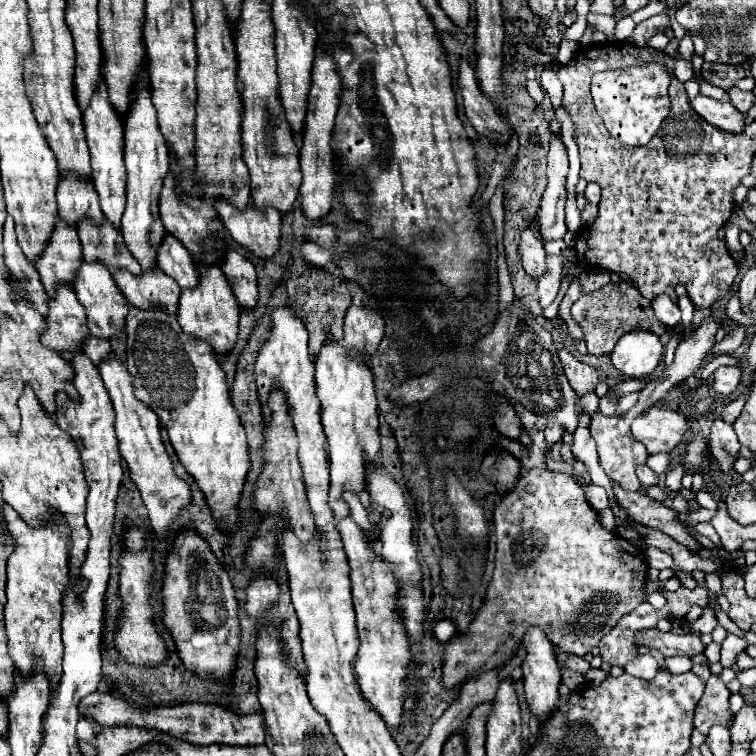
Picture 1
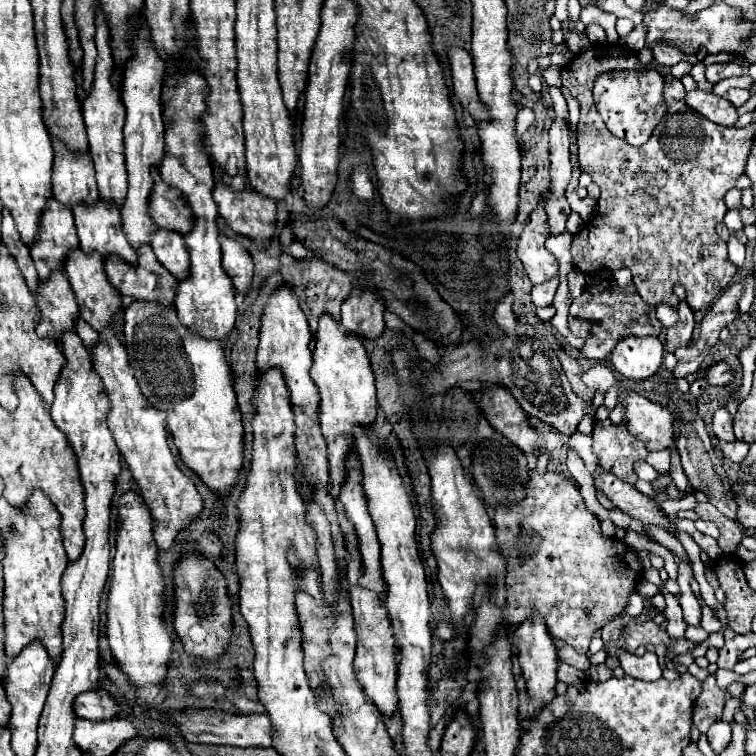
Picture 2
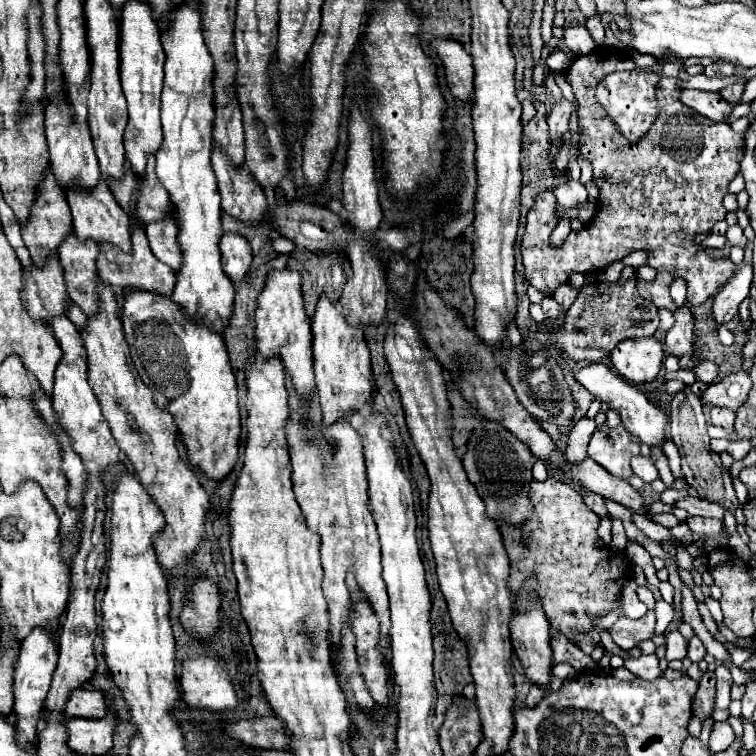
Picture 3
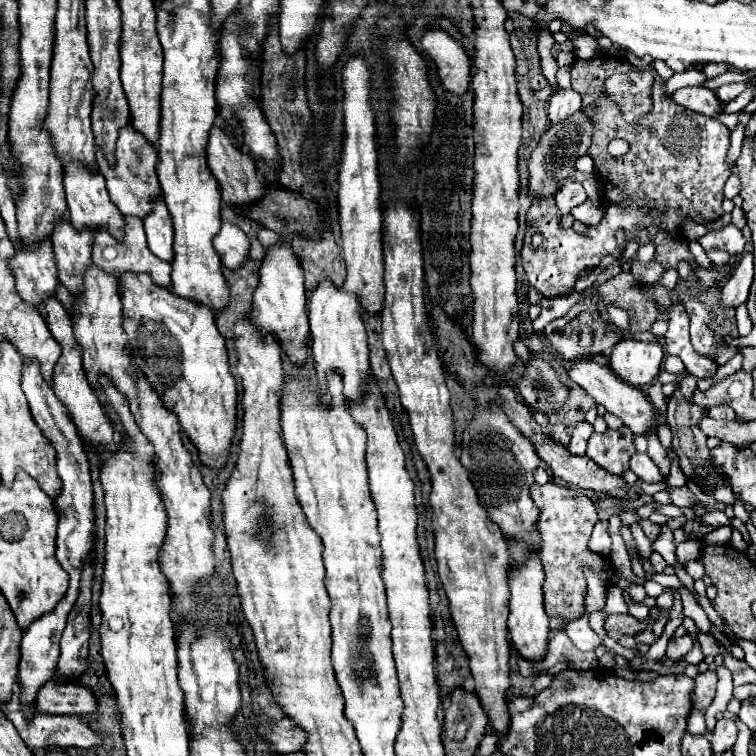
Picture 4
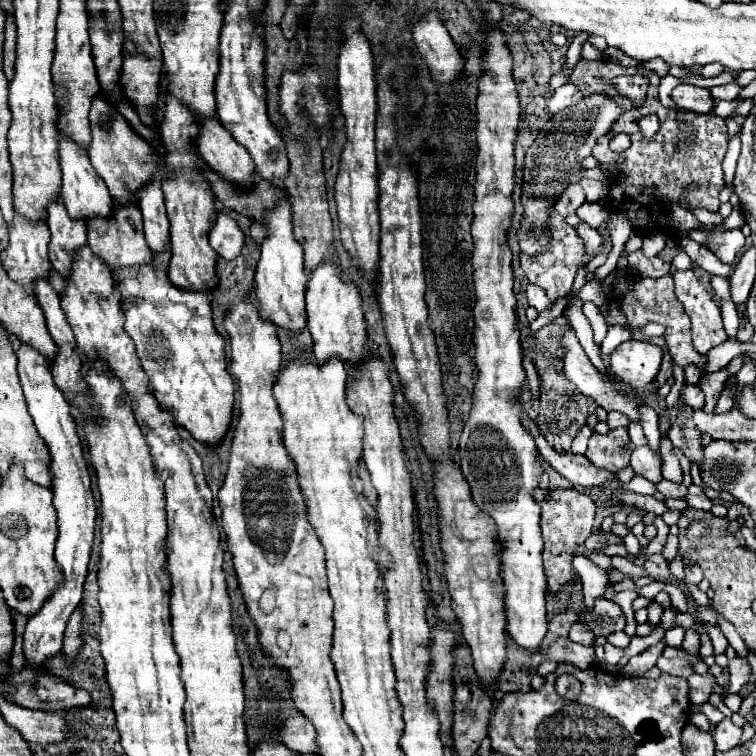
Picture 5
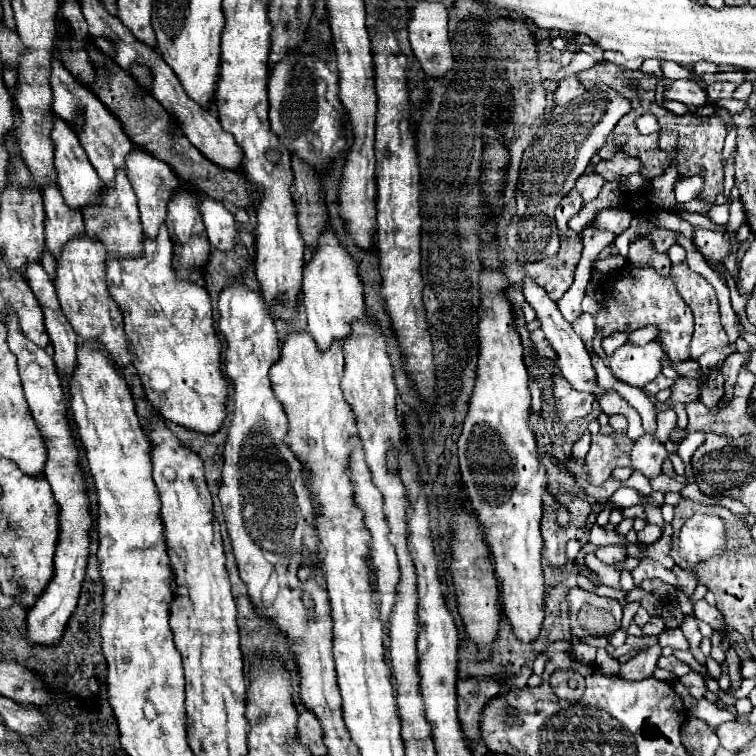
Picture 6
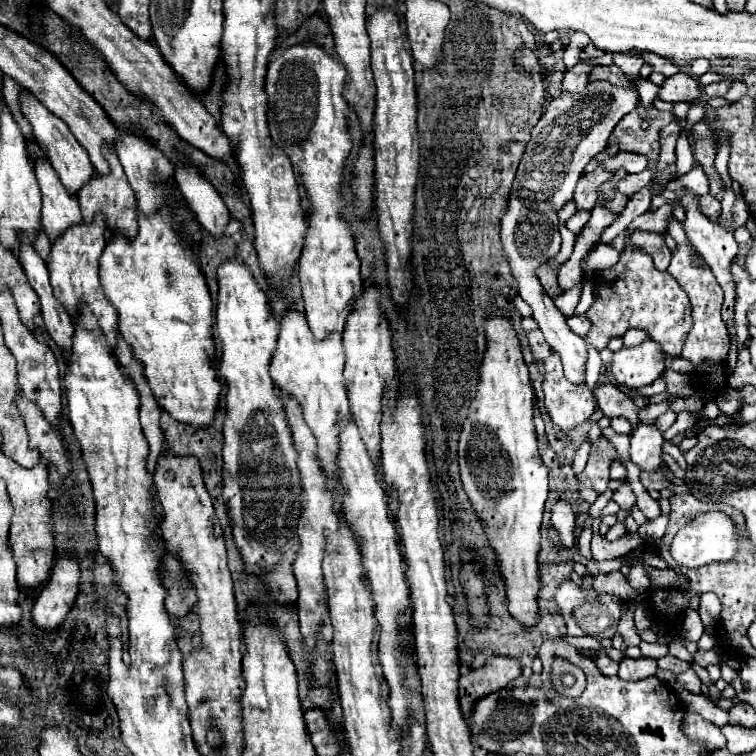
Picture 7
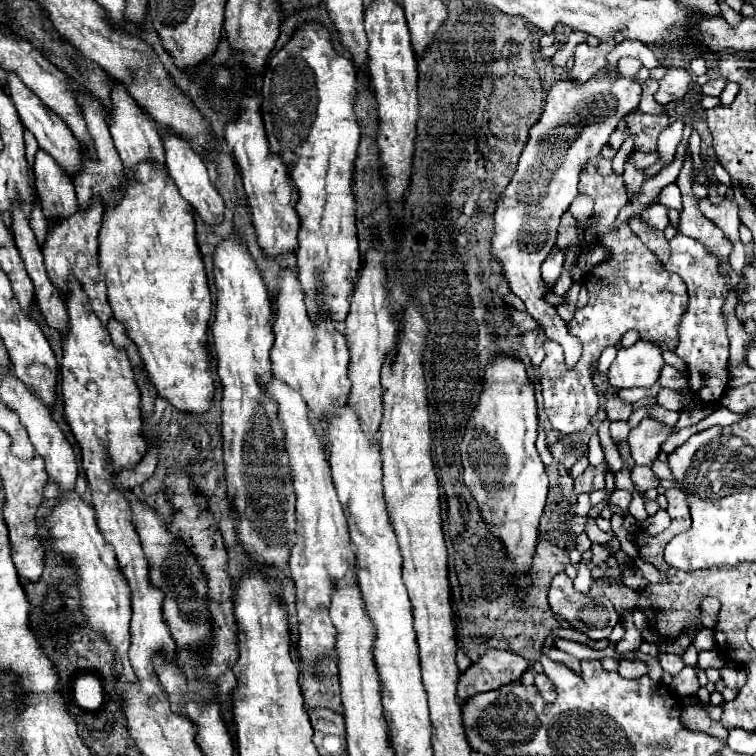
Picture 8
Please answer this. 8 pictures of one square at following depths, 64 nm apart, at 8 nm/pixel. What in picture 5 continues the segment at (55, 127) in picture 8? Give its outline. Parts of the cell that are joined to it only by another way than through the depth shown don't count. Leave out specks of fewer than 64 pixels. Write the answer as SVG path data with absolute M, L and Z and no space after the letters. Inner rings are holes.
M62 132L58 134L58 144L60 144L60 168L62 168L62 192L60 198L72 214L72 218L90 218L90 216L108 216L112 210L112 196L108 188L104 186L104 180L92 170L92 164L88 162L86 150L82 150L72 138L64 136Z

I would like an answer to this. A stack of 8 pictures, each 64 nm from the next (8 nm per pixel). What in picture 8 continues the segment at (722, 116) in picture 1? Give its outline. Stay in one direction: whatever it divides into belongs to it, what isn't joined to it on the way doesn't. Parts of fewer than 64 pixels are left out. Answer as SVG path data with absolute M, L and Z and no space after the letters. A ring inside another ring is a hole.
M668 68L664 78L660 80L660 88L654 94L654 100L660 104L670 104L676 98L682 98L690 86L692 86L692 76L684 68Z

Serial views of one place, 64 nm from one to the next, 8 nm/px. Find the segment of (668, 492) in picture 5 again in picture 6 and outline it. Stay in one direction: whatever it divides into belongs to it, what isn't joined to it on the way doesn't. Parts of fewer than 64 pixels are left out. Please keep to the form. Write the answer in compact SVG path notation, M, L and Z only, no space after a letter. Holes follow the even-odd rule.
M660 474L660 476L652 478L650 486L652 486L652 490L658 490L658 492L680 492L684 488L682 482L676 482L666 474Z

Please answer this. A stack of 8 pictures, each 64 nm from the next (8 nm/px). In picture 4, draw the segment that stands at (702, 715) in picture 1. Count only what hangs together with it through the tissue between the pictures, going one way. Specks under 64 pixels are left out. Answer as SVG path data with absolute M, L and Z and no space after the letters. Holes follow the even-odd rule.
M704 672L694 678L694 692L692 692L692 706L696 710L706 710L716 692L716 672Z

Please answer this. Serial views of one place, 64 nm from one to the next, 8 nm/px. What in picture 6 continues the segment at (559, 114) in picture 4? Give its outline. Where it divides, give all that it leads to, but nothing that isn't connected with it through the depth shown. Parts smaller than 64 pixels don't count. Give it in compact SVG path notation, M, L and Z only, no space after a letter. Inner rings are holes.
M572 74L572 76L564 78L564 80L560 80L554 102L556 102L556 104L566 104L566 102L578 98L580 94L584 94L584 86L582 86L582 82L578 80L578 74Z

